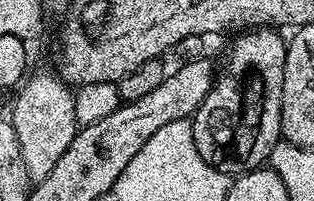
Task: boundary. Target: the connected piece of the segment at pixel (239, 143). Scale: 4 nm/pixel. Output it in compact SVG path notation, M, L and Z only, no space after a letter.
M259 27L247 30L230 47L230 60L226 63L226 72L219 74L214 88L204 97L204 101L194 112L194 140L200 157L208 161L217 171L237 177L253 171L267 162L270 150L279 146L282 139L282 90L284 89L284 61L286 60L287 40L281 39L277 30Z

